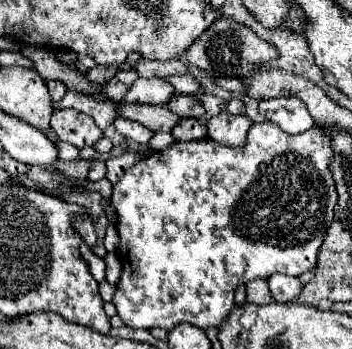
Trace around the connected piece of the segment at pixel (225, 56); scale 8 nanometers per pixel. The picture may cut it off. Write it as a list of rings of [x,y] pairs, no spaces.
[[[219,17],[199,39],[195,39],[195,43],[191,43],[191,47],[187,47],[185,57],[191,65],[195,65],[211,75],[241,77],[241,75],[247,75],[253,69],[261,67],[263,63],[267,63],[267,59],[275,59],[277,49],[271,43],[259,39],[247,25],[237,23],[229,17]]]

